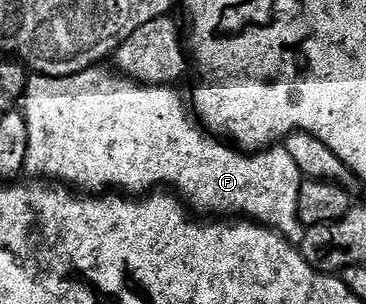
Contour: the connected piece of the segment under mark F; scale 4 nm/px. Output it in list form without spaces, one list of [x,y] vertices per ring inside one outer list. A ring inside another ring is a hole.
[[[90,68],[66,78],[38,74],[26,81],[23,99],[27,120],[26,175],[42,174],[45,177],[42,179],[64,184],[77,192],[109,191],[144,196],[165,187],[180,195],[186,207],[198,215],[240,216],[268,226],[288,242],[299,244],[303,240],[307,229],[299,220],[299,188],[303,175],[284,145],[242,152],[236,145],[206,133],[191,113],[186,95],[184,98],[172,85],[145,86],[118,76],[112,69],[101,69],[105,68]]]

